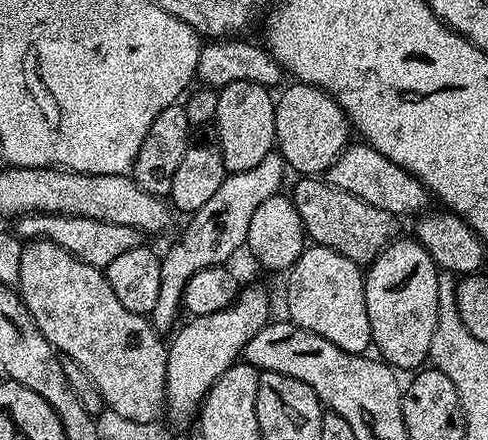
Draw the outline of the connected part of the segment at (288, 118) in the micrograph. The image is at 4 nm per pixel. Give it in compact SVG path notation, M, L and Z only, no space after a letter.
M290 84L286 91L281 95L277 95L274 103L274 119L276 120L276 132L274 133L274 141L276 143L277 153L282 155L282 159L286 161L287 167L291 171L295 170L298 176L322 176L326 170L338 157L342 151L346 149L351 141L352 127L350 120L345 112L336 104L336 100L329 94L318 89L317 86L308 86L305 84Z

